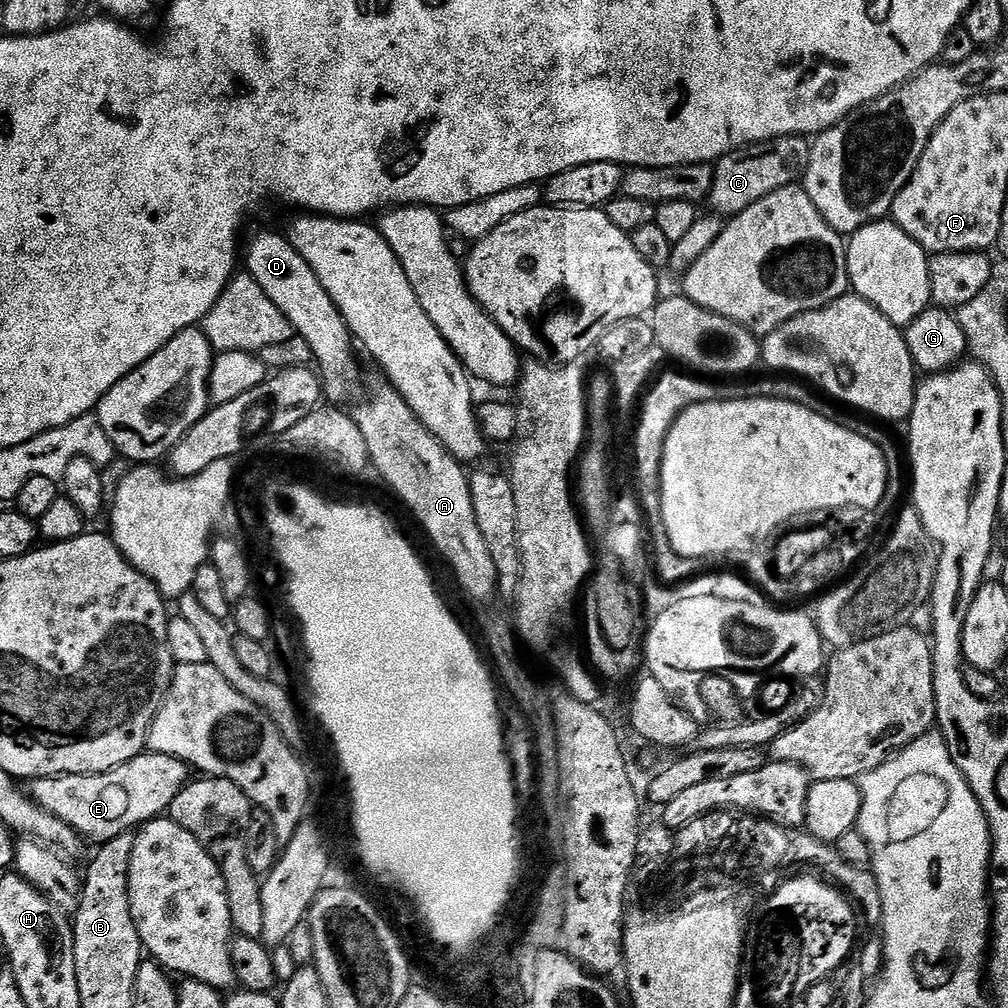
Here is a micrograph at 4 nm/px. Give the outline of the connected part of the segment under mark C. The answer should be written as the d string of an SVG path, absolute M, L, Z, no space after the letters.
M779 136L773 140L763 140L760 144L745 144L743 148L728 152L715 161L712 170L714 182L707 199L707 203L712 204L711 211L721 218L740 216L742 210L754 206L758 198L766 198L766 194L774 194L774 190L782 190L782 186L800 184L810 166L811 153L811 143L803 136Z

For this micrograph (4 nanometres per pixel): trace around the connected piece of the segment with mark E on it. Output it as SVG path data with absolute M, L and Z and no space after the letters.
M149 752L140 753L130 762L118 766L102 774L70 774L69 776L37 776L30 784L30 795L37 804L43 806L54 818L66 822L81 838L88 840L92 846L110 842L110 838L118 838L118 834L132 832L154 820L163 817L171 809L174 798L190 782L190 765L185 760L179 760L166 754Z

